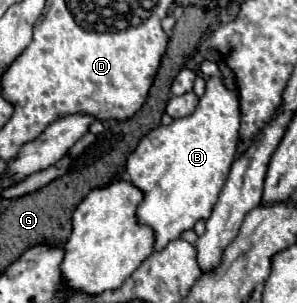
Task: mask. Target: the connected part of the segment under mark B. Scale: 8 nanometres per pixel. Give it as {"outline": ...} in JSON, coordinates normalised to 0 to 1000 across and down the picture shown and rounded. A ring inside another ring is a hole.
{"outline":[[[710,251],[690,284],[690,310],[670,323],[670,343],[643,383],[582,396],[569,416],[529,416],[508,429],[448,508],[428,521],[428,568],[441,601],[481,627],[488,653],[461,693],[475,739],[495,739],[522,759],[522,825],[549,825],[576,792],[596,792],[609,766],[643,759],[663,726],[697,726],[731,667],[731,647],[758,607],[778,535],[791,528],[805,482],[805,317],[791,297],[771,297],[744,251]]]}

